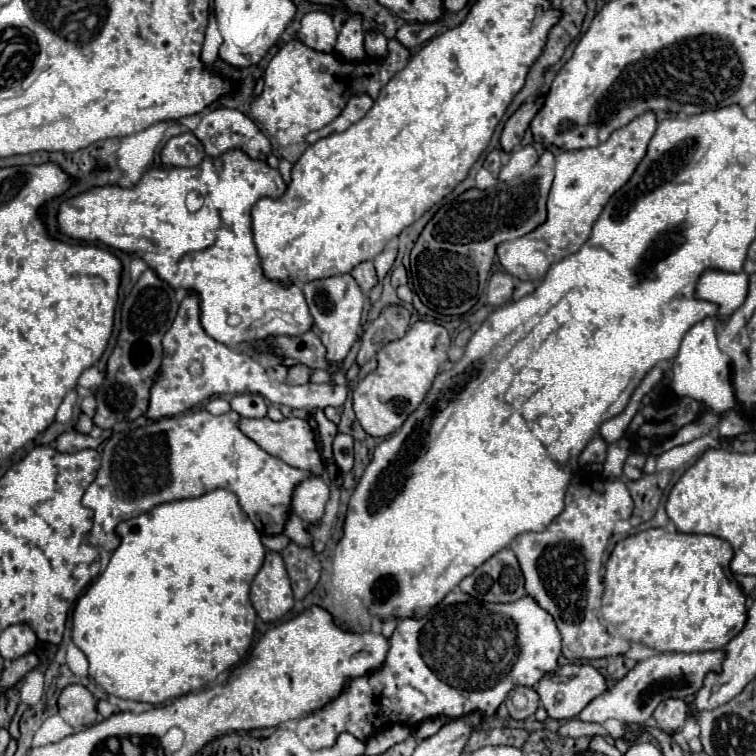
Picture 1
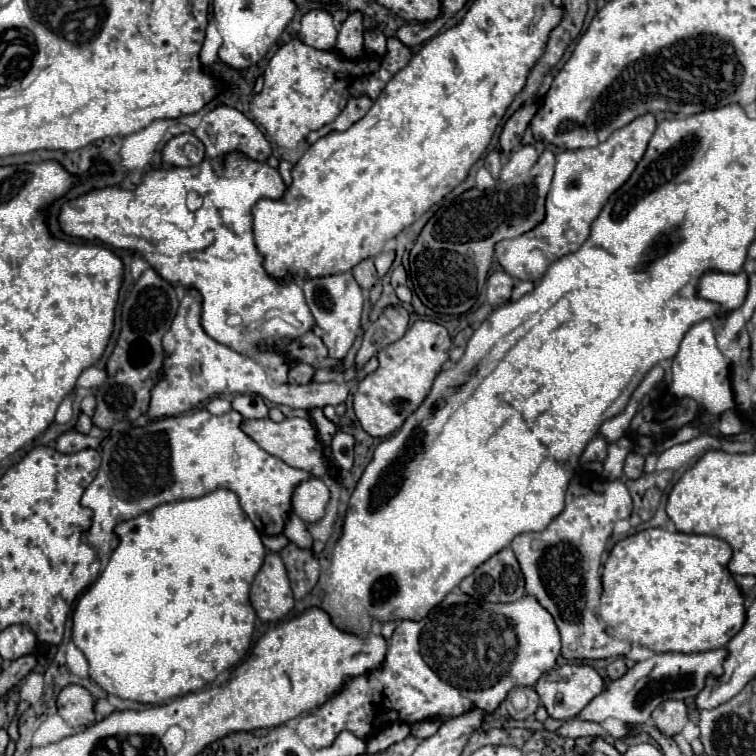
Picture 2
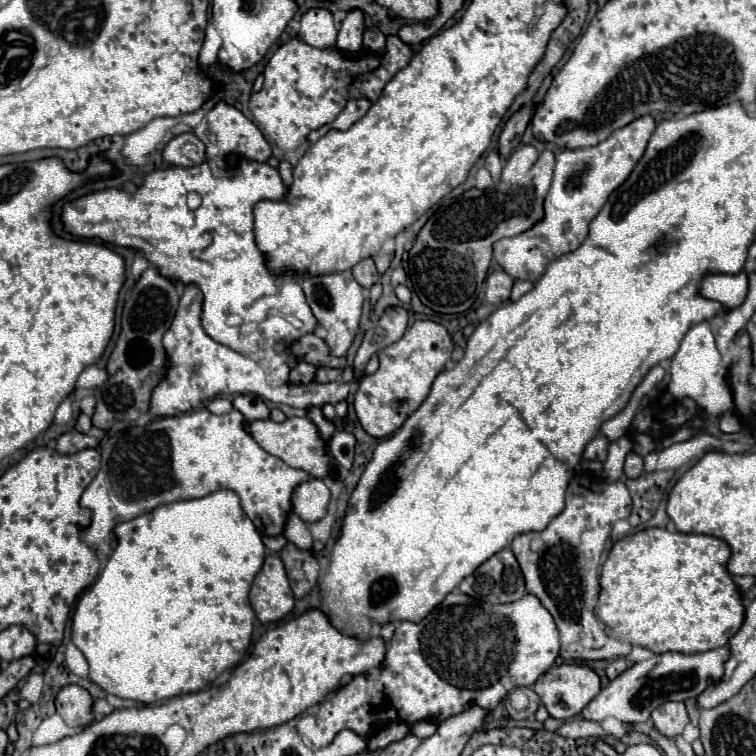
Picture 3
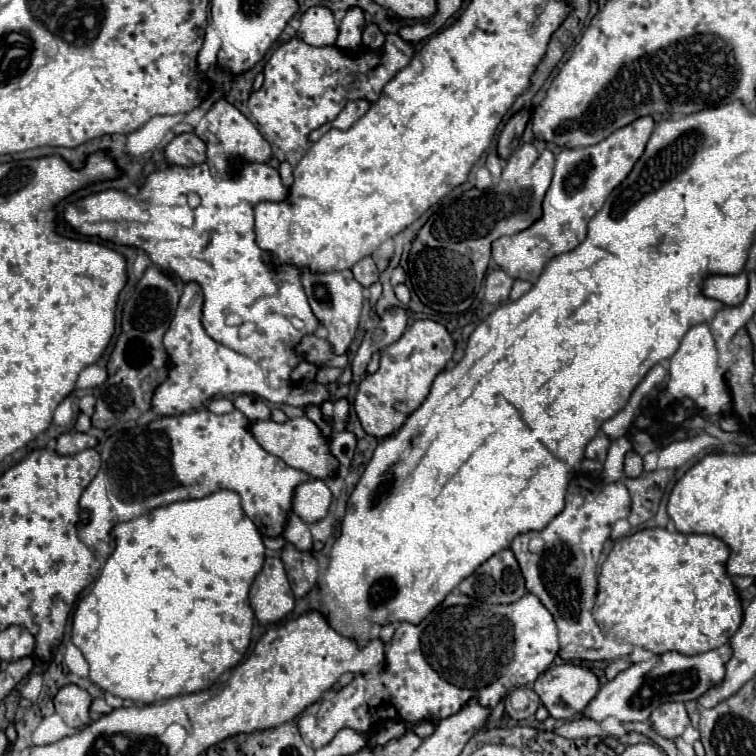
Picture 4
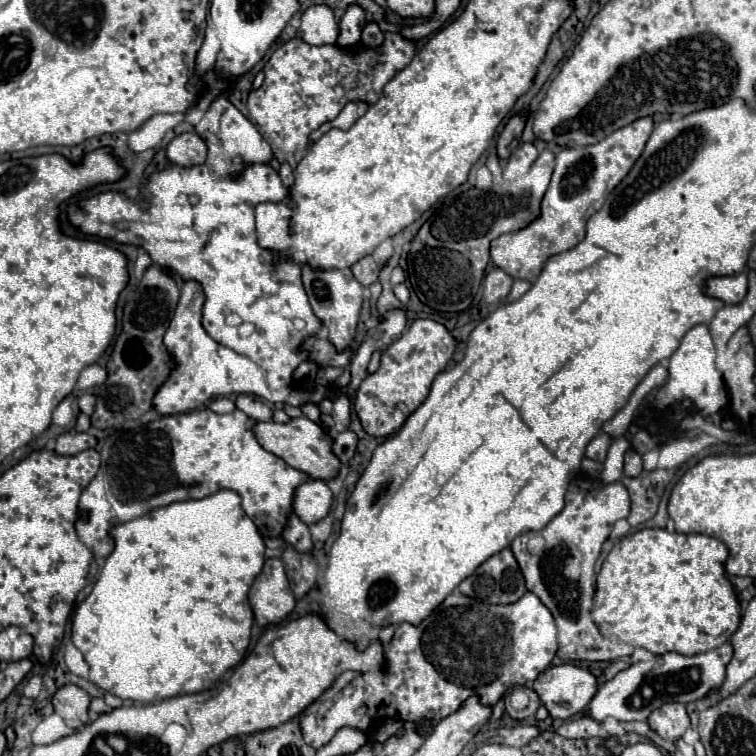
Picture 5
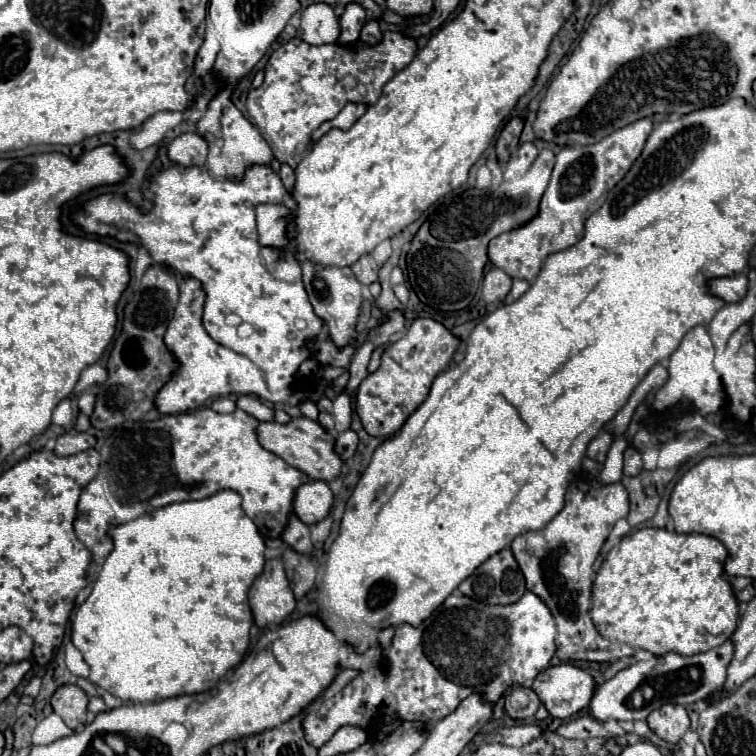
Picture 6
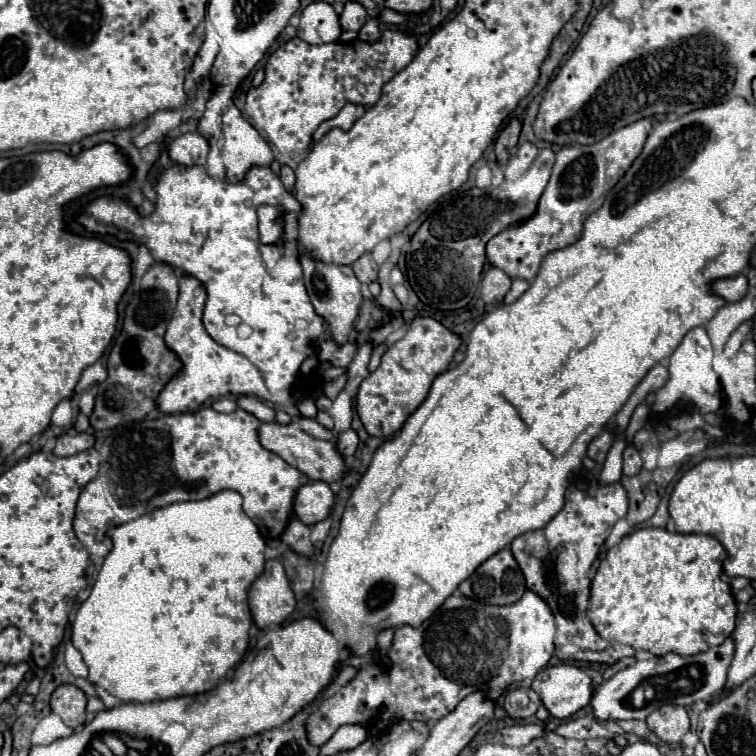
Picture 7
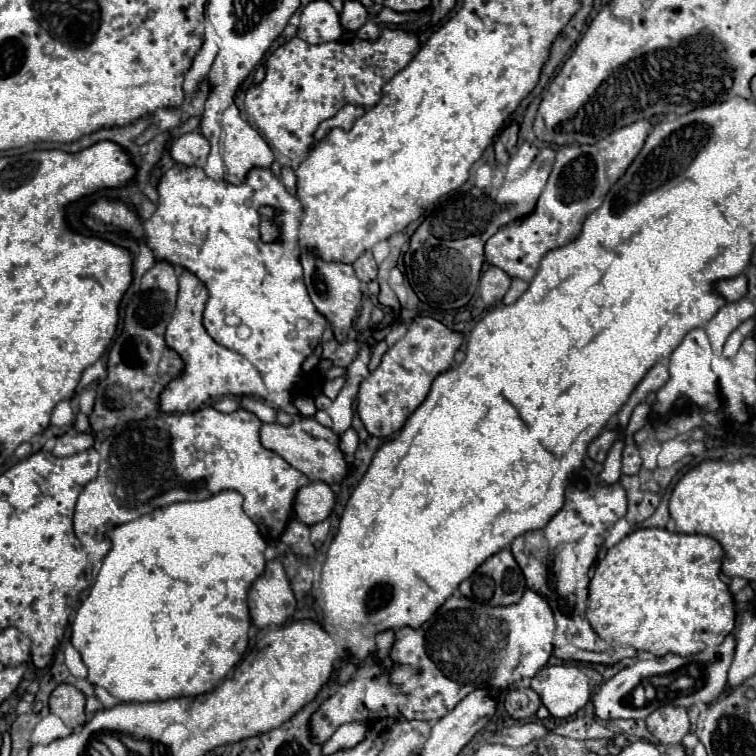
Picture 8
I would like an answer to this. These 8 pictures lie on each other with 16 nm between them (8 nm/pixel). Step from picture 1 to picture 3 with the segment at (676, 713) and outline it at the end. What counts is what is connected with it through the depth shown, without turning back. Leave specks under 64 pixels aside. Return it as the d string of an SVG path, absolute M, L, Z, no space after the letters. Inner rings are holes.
M664 702L664 704L660 704L660 708L656 708L652 712L652 722L654 722L654 728L662 736L676 738L678 734L682 734L684 726L690 722L690 718L686 714L684 702Z

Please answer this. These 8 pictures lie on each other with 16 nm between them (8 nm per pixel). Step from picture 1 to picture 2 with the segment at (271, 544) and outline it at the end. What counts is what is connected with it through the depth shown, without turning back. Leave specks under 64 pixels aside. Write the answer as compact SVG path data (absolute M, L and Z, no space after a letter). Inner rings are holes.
M264 536L262 538L262 542L264 542L264 546L268 548L268 550L272 550L272 552L280 552L286 544L288 544L288 538L286 536Z

